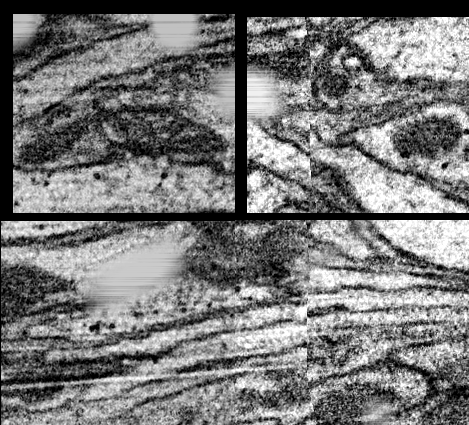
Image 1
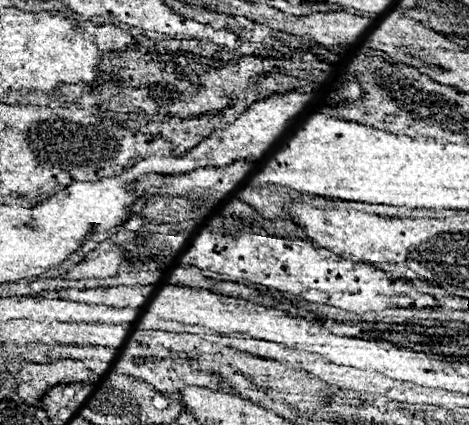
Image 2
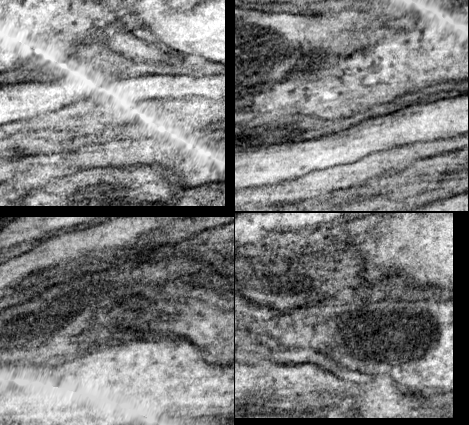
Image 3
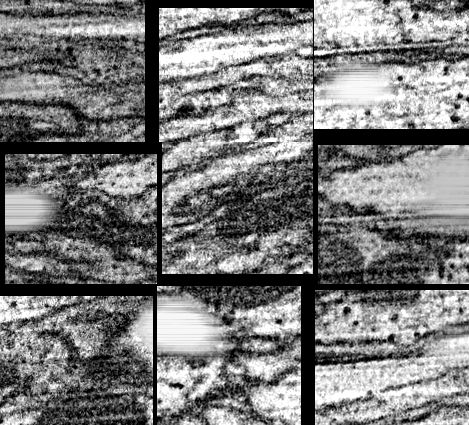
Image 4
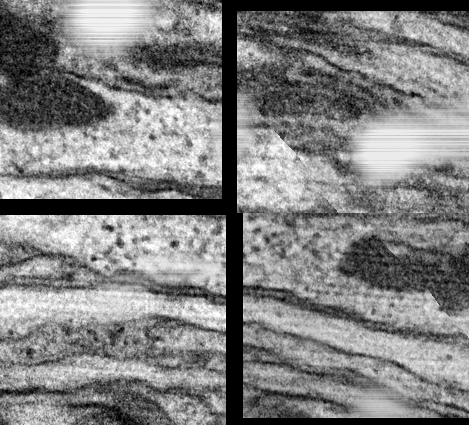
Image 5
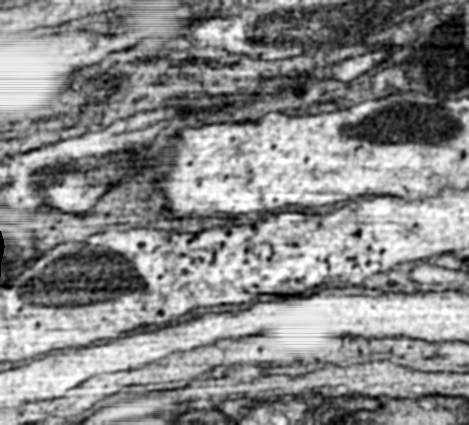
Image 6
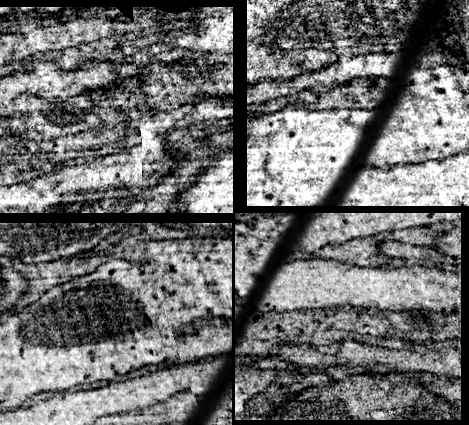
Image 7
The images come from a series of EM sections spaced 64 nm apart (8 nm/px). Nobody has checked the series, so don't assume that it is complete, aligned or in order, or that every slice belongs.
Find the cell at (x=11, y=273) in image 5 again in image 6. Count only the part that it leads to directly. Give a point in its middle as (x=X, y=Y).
(x=425, y=273)

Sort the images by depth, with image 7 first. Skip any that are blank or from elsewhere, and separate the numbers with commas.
7, 6, 5, 4, 3, 2, 1

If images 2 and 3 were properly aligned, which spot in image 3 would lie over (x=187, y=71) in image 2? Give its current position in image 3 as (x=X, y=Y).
(x=278, y=262)

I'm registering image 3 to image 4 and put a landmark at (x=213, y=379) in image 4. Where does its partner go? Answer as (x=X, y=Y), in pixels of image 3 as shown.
(x=130, y=13)

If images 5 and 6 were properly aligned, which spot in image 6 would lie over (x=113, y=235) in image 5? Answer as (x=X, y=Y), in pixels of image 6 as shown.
(x=349, y=241)

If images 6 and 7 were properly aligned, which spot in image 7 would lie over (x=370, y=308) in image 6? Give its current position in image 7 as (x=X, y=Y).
(x=328, y=281)

